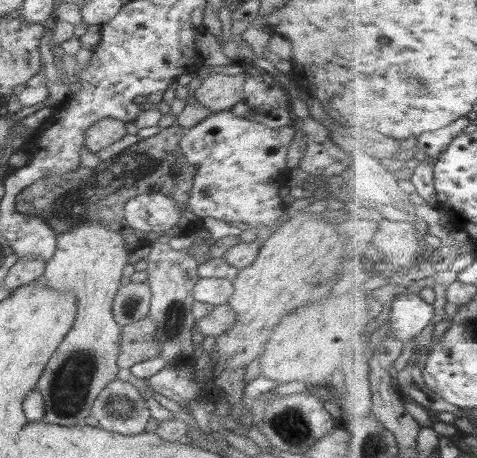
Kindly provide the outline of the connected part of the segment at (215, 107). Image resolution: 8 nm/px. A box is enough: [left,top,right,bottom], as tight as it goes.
[194,72,245,113]

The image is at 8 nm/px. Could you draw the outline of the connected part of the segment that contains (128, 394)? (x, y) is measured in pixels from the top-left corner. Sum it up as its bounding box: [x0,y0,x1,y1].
[90,377,149,436]

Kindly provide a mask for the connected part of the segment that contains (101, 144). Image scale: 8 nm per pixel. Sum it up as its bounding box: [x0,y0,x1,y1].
[84,118,126,153]

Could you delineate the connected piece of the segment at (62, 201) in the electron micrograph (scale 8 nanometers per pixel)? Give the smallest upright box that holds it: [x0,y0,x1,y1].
[15,124,205,252]

